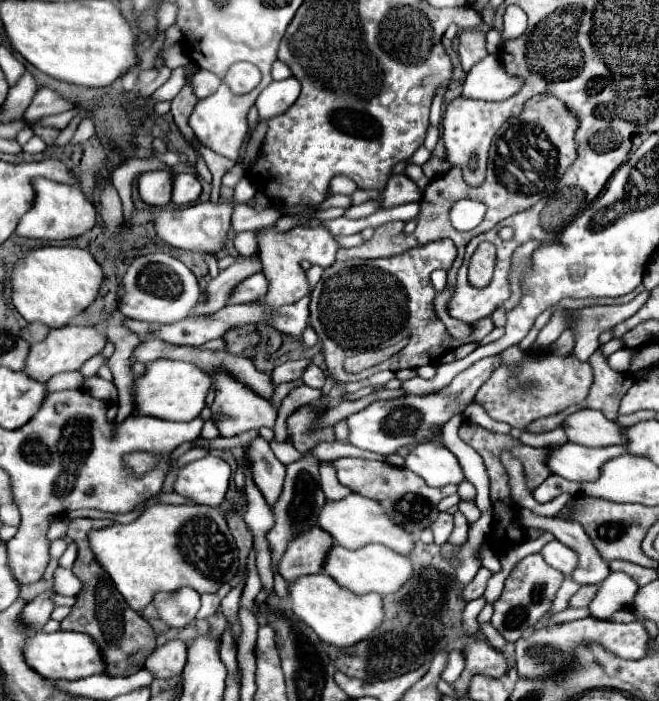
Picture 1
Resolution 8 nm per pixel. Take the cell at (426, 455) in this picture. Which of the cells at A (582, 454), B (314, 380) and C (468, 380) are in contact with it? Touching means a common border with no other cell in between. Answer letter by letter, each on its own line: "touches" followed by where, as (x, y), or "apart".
A: apart
B: apart
C: touches (421, 441)

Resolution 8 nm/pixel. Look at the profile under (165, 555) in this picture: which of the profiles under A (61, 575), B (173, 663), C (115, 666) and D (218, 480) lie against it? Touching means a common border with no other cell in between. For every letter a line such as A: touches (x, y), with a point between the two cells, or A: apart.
A: apart
B: apart
C: touches (104, 569)
D: touches (205, 504)

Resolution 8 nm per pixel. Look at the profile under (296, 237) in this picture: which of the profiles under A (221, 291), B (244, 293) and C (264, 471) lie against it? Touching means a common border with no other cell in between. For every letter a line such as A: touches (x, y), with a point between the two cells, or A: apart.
A: touches (261, 261)
B: touches (268, 282)
C: apart

